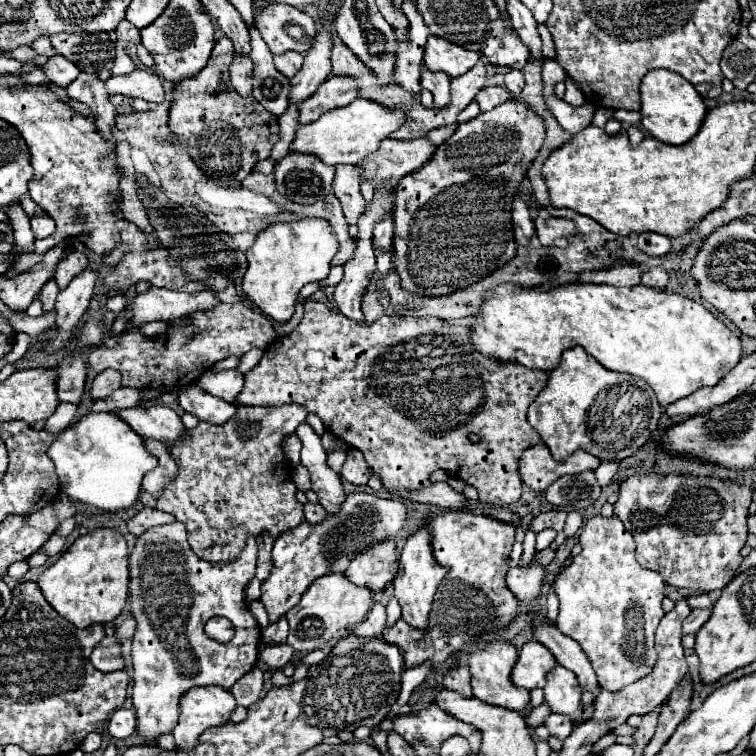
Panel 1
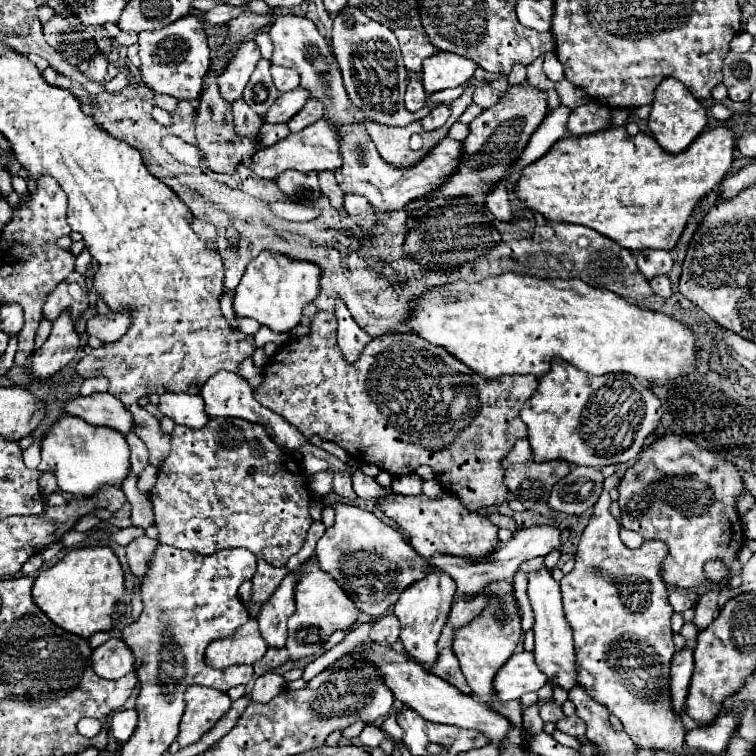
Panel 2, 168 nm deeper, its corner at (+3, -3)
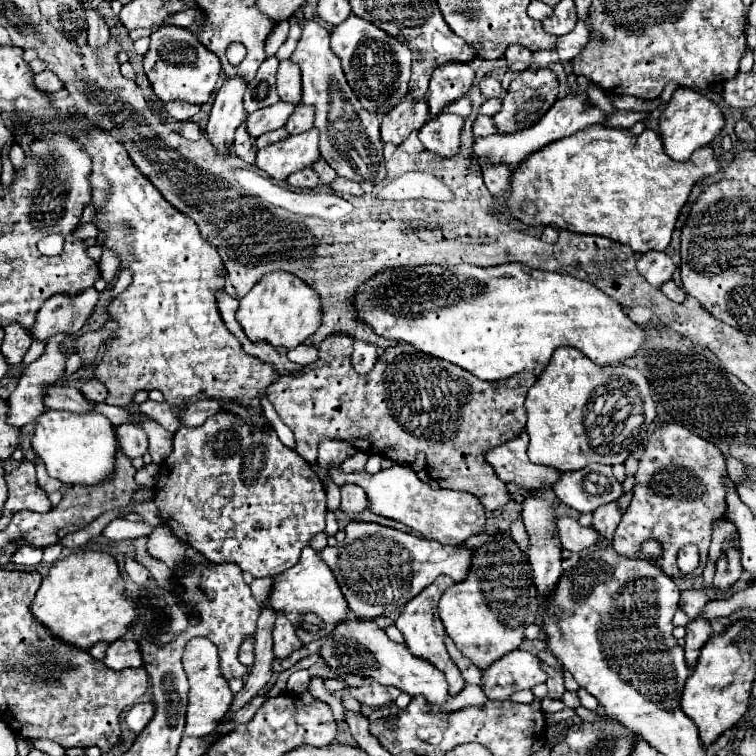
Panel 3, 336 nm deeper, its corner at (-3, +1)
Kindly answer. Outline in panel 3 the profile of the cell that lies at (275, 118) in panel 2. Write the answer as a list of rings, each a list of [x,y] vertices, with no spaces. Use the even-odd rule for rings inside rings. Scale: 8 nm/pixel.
[[[277,102],[275,106],[247,114],[247,122],[245,122],[247,134],[251,138],[259,138],[265,132],[271,132],[271,130],[285,126],[285,122],[293,110],[295,110],[295,106],[287,106],[287,102]]]

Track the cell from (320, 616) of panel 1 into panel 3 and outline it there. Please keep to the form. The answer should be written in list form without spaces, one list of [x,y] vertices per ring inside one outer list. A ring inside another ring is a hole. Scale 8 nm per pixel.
[[[309,546],[303,550],[299,562],[291,570],[273,578],[267,606],[273,612],[283,612],[289,618],[289,622],[295,628],[295,634],[299,636],[299,640],[303,644],[325,638],[333,630],[333,626],[339,624],[345,618],[345,614],[349,612],[347,602],[339,590],[339,584],[331,572],[331,568],[327,568],[323,564],[321,556]]]

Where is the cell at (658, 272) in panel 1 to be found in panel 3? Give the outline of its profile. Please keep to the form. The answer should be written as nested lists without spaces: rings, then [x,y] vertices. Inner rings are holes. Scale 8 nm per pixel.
[[[673,280],[665,282],[665,284],[663,284],[663,288],[661,288],[661,292],[663,292],[663,294],[669,298],[669,300],[679,302],[679,304],[681,304],[681,302],[687,298],[687,294],[685,294],[685,292],[683,292],[683,290],[681,290],[681,288],[679,288],[679,286],[673,282]]]

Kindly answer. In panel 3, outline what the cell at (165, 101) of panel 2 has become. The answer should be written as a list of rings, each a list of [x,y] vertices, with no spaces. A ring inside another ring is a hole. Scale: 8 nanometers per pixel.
[[[167,102],[167,104],[165,104],[165,110],[167,110],[167,114],[171,114],[175,120],[187,122],[187,120],[191,120],[191,118],[201,110],[201,106],[191,106],[191,104],[185,104],[185,102]]]

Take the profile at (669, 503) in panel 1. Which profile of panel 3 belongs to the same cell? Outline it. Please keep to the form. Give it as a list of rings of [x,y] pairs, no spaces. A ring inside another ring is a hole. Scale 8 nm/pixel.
[[[675,422],[659,426],[653,436],[649,438],[645,452],[639,462],[639,470],[635,474],[635,488],[633,488],[633,500],[623,514],[617,530],[613,532],[613,548],[617,554],[625,558],[635,558],[641,554],[641,546],[647,540],[657,540],[661,544],[661,556],[655,560],[655,566],[659,566],[667,576],[671,578],[695,578],[701,576],[705,562],[707,562],[707,552],[709,552],[709,542],[711,542],[711,522],[723,518],[725,514],[725,486],[723,486],[723,476],[727,474],[725,468],[725,458],[721,456],[719,448],[713,446],[711,442],[703,440],[701,436],[693,434],[685,426],[679,426]],[[685,544],[697,544],[701,562],[699,568],[693,574],[681,574],[677,568],[677,552]]]

